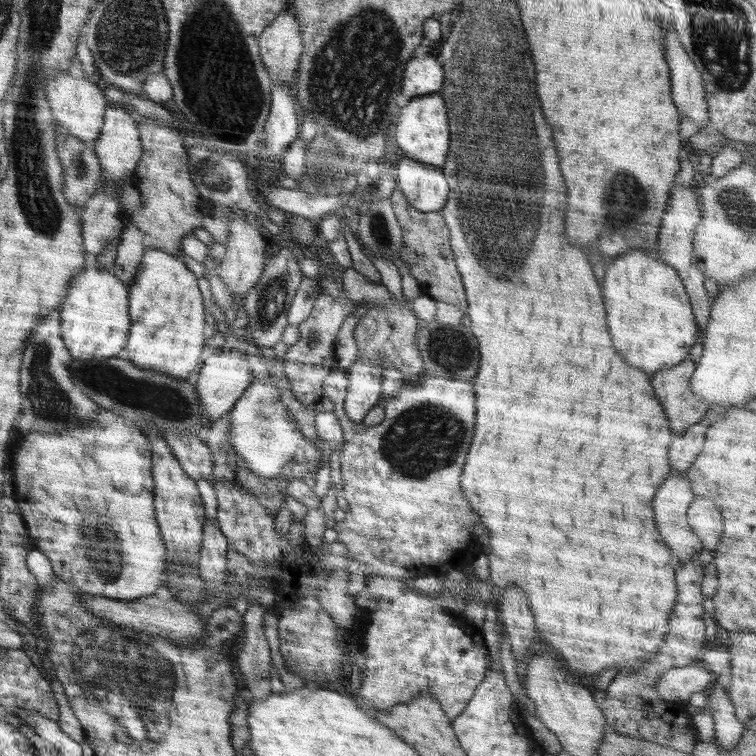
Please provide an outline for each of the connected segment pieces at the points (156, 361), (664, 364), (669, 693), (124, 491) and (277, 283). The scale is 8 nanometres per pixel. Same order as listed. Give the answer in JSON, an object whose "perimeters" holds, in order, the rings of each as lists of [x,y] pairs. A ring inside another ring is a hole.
{"perimeters":[[[[151,248],[148,249],[141,258],[141,268],[135,276],[129,288],[129,317],[130,330],[128,335],[126,350],[130,352],[130,362],[140,368],[154,368],[158,372],[164,372],[175,379],[184,379],[195,371],[200,364],[202,356],[207,352],[208,334],[207,323],[204,321],[204,301],[202,293],[198,289],[198,281],[194,273],[184,264],[183,259],[176,255],[171,255],[166,251]]],[[[626,251],[606,270],[602,284],[608,330],[618,354],[644,372],[658,372],[681,363],[697,341],[697,320],[683,280],[656,252]]],[[[699,664],[676,667],[664,672],[656,683],[656,693],[662,700],[684,704],[694,693],[705,693],[718,678],[717,673]]],[[[102,410],[102,414],[96,418],[94,424],[86,426],[84,430],[72,430],[72,432],[60,432],[60,434],[40,434],[40,431],[32,431],[28,435],[18,435],[18,452],[12,454],[11,463],[14,477],[14,494],[12,497],[19,504],[19,519],[23,520],[27,529],[27,536],[33,549],[43,552],[49,559],[53,568],[54,576],[68,581],[80,591],[98,596],[104,594],[106,598],[122,601],[131,601],[142,596],[154,595],[161,586],[163,570],[165,570],[166,547],[155,517],[155,506],[153,503],[154,483],[152,473],[152,453],[150,443],[142,428],[137,422],[128,423],[124,417],[120,417],[108,410]],[[114,464],[124,464],[126,468],[114,468]]],[[[268,257],[258,282],[249,290],[243,307],[248,313],[249,323],[244,328],[246,336],[252,338],[256,347],[270,348],[281,341],[287,323],[287,312],[304,275],[298,266],[298,260],[271,260]]]]}

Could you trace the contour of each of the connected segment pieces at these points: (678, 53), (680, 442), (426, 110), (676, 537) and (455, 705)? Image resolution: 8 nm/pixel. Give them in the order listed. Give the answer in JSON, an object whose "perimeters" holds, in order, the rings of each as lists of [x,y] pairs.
{"perimeters":[[[[674,32],[666,34],[670,40],[666,40],[666,62],[672,70],[672,96],[674,104],[678,110],[682,110],[684,116],[688,116],[696,128],[701,128],[709,124],[708,105],[704,88],[702,88],[702,78],[684,52],[680,40],[676,38]]],[[[704,417],[701,422],[686,428],[686,432],[678,434],[672,440],[670,464],[672,464],[674,472],[686,472],[692,466],[697,454],[700,454],[702,450],[706,432],[712,421],[711,417]]],[[[436,94],[414,98],[404,108],[400,108],[396,124],[396,144],[408,158],[424,164],[436,164],[436,166],[444,164],[450,142],[449,116],[446,116],[446,110],[444,100]]],[[[670,474],[666,478],[666,484],[662,484],[654,496],[654,512],[656,512],[656,524],[658,530],[666,542],[666,546],[680,558],[680,562],[687,561],[688,559],[696,559],[703,550],[698,536],[690,526],[687,512],[688,507],[695,499],[691,484],[686,474]]],[[[406,590],[402,596],[398,596],[398,598],[392,598],[392,600],[380,600],[378,603],[378,608],[376,611],[368,612],[369,617],[362,620],[368,620],[368,626],[366,626],[366,630],[364,630],[364,652],[366,652],[366,669],[363,672],[364,679],[362,679],[362,687],[359,690],[354,692],[350,692],[360,707],[363,707],[365,710],[368,710],[372,713],[372,710],[386,710],[386,708],[392,708],[394,704],[400,704],[400,702],[408,702],[408,700],[412,700],[414,696],[418,696],[418,694],[422,694],[422,692],[426,692],[426,694],[434,694],[436,696],[436,700],[440,702],[441,707],[444,708],[444,712],[446,716],[452,720],[456,718],[468,704],[468,701],[472,698],[474,694],[475,688],[485,679],[486,677],[486,669],[489,665],[489,660],[491,659],[487,648],[485,647],[485,642],[483,641],[482,631],[481,629],[473,629],[471,626],[466,624],[461,624],[458,622],[454,622],[448,614],[447,610],[444,610],[439,603],[436,602],[436,599],[433,597],[428,598],[428,596],[424,596],[424,594],[418,594],[418,592],[414,592],[414,590]]]]}

